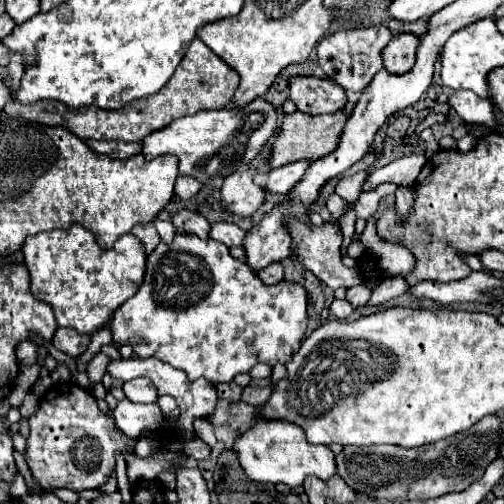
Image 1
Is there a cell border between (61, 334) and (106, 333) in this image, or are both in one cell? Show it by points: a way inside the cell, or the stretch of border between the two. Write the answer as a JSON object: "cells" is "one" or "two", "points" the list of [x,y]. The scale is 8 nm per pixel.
{"cells":"two","points":[[76,359],[78,359],[82,354],[84,354],[84,352],[86,352],[86,350],[88,349],[88,346],[91,342],[91,335]]}

